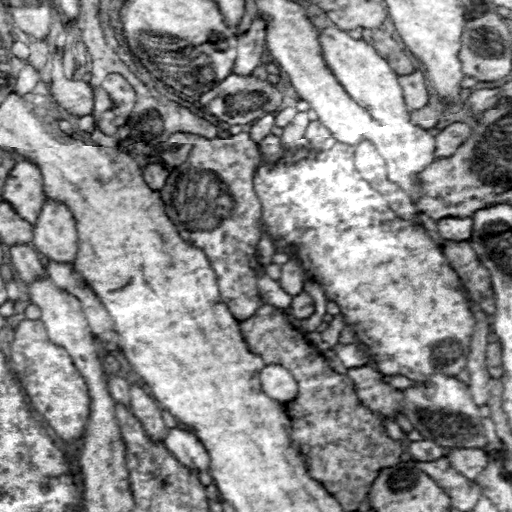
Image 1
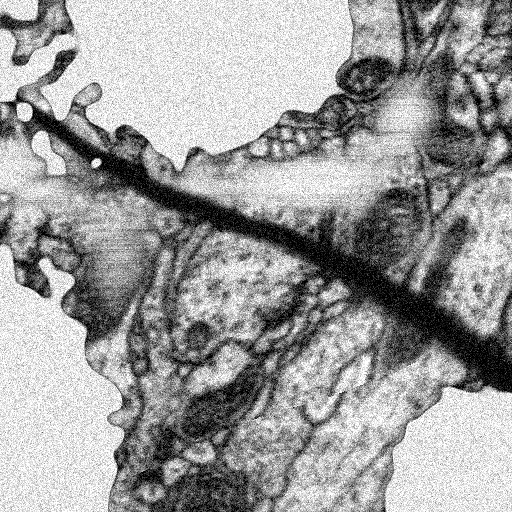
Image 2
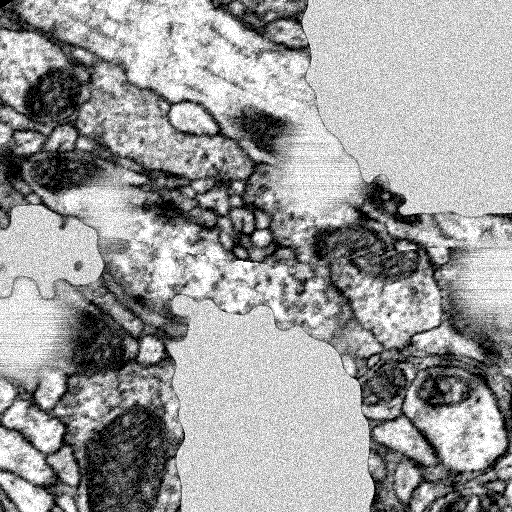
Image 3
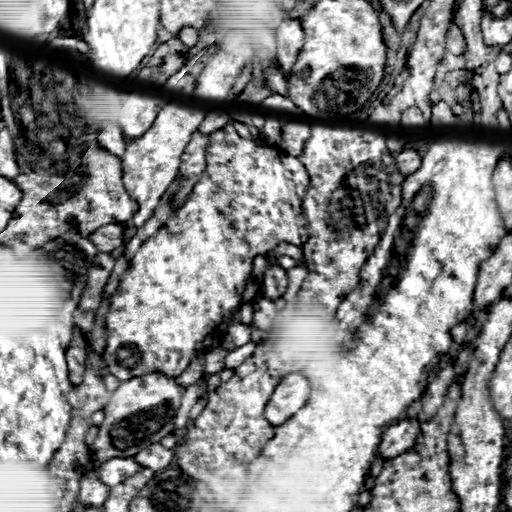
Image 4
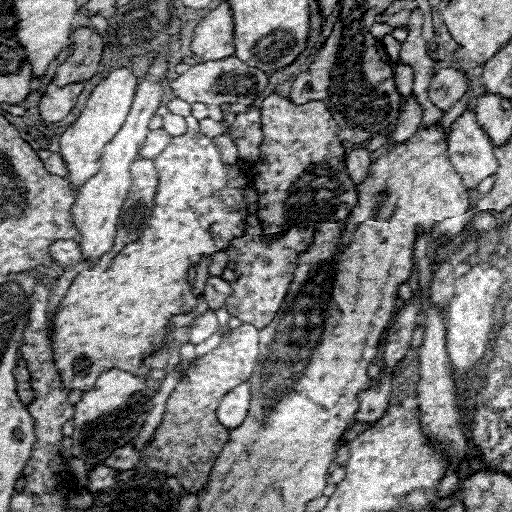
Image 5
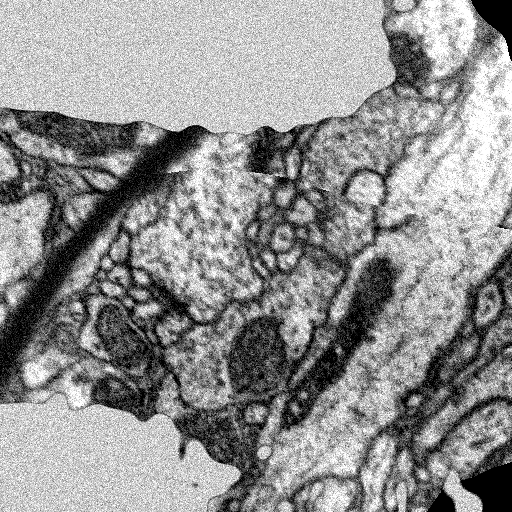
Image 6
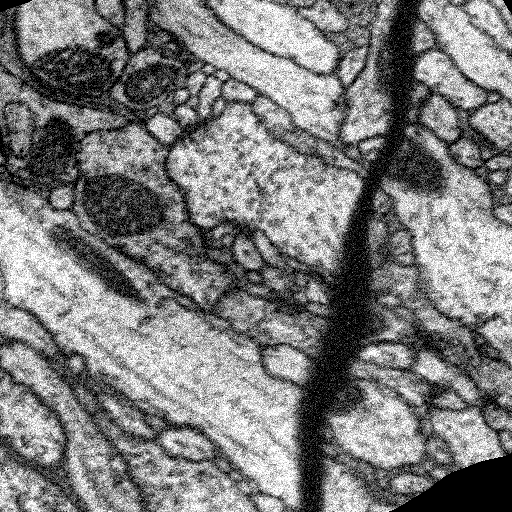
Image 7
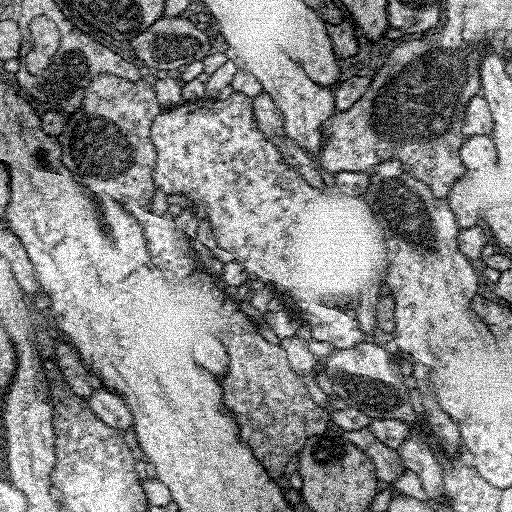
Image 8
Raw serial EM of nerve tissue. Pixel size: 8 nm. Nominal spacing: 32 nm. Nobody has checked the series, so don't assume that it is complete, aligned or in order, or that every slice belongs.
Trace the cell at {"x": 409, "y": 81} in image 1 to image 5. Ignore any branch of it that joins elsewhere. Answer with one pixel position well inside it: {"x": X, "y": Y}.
{"x": 55, "y": 104}

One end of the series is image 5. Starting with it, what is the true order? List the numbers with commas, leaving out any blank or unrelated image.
5, 2, 3, 6, 4, 7, 8, 1

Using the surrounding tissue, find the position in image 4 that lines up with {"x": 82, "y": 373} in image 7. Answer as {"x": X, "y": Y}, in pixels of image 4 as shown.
{"x": 455, "y": 346}

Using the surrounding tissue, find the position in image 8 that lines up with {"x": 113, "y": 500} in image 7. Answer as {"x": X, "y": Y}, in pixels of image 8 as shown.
{"x": 32, "y": 440}

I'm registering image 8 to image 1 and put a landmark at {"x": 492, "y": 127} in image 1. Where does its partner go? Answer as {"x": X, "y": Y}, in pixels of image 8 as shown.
{"x": 389, "y": 83}

